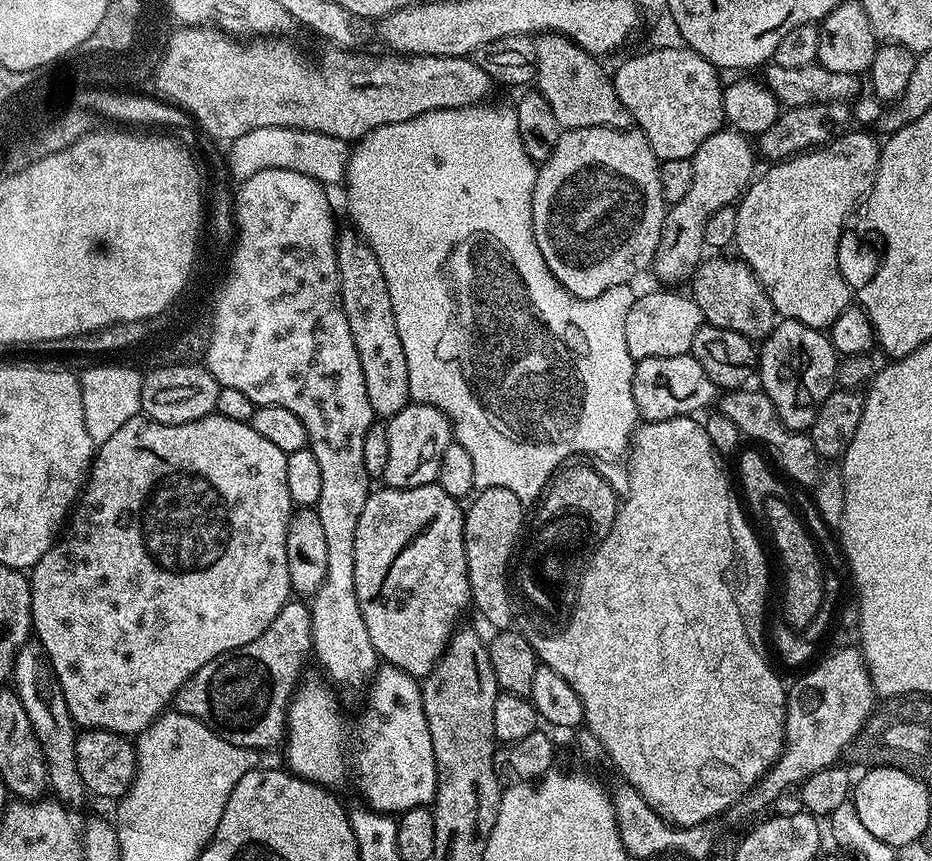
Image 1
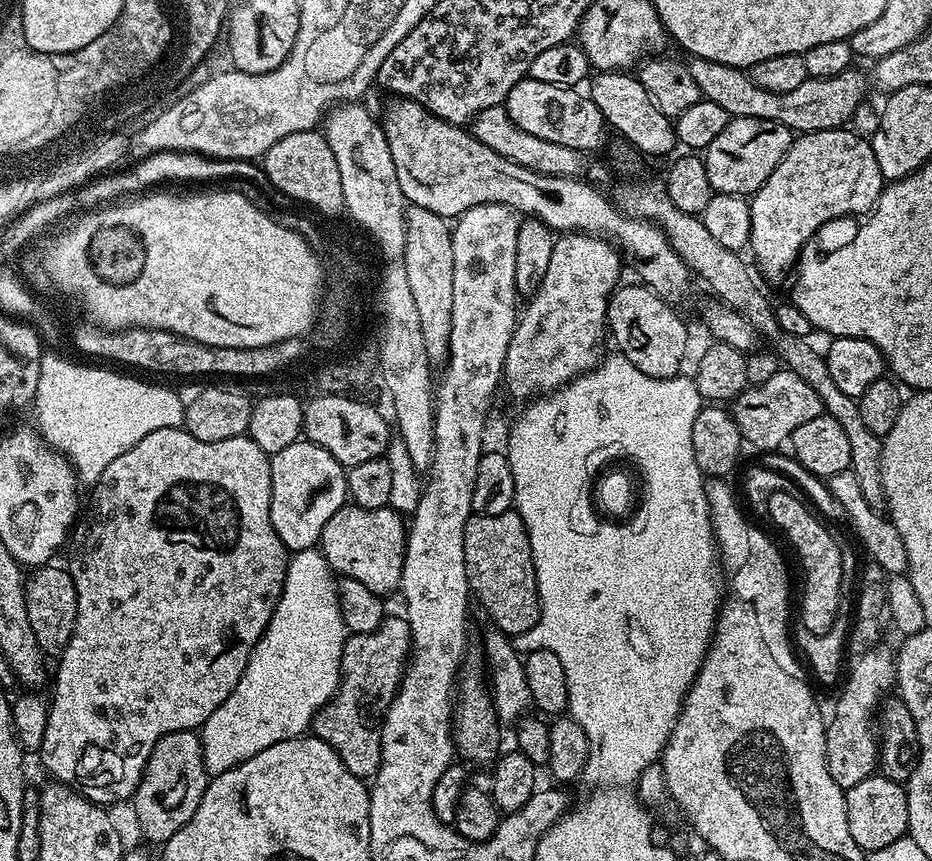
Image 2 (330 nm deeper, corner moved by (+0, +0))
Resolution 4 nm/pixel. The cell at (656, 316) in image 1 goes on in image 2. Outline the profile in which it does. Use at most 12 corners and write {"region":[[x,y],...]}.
{"region":[[643,283],[617,287],[606,324],[642,374],[681,371],[688,328]]}

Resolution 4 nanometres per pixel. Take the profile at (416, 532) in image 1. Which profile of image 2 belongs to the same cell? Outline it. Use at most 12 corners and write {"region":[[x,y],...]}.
{"region":[[348,502],[318,548],[333,573],[399,589],[406,520]]}

